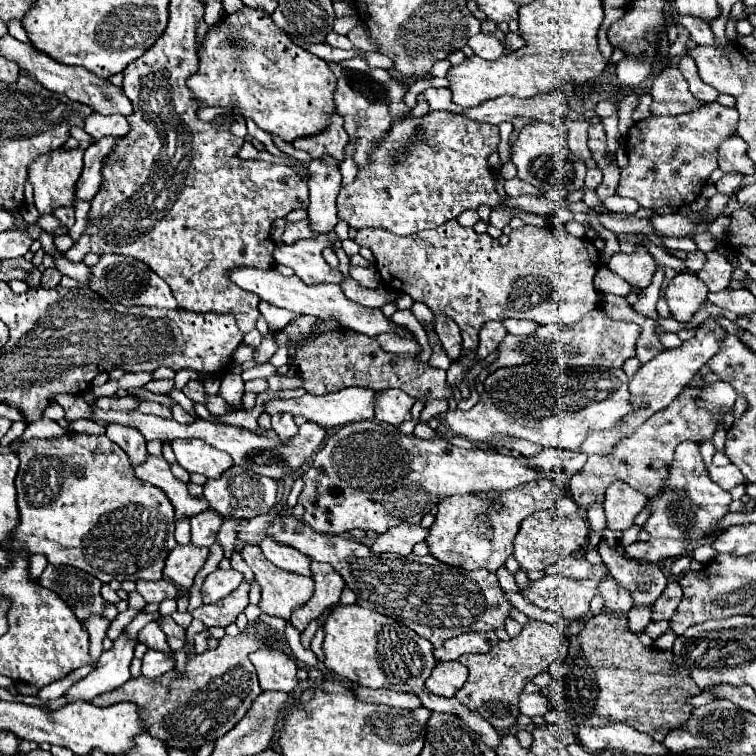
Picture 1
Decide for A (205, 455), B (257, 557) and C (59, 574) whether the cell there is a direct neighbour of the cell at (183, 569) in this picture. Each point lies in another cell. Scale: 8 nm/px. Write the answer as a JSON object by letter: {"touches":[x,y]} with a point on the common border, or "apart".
{"A":"apart","B":"apart","C":"apart"}

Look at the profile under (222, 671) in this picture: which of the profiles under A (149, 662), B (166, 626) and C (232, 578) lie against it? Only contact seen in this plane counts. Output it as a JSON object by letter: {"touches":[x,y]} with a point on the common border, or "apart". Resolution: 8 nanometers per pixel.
{"A":{"touches":[158,676]},"B":"apart","C":"apart"}

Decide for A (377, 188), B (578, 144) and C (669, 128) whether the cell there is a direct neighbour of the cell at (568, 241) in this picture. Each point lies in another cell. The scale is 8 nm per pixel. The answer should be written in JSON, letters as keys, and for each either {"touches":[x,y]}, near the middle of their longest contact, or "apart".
{"A":{"touches":[406,235]},"B":"apart","C":"apart"}

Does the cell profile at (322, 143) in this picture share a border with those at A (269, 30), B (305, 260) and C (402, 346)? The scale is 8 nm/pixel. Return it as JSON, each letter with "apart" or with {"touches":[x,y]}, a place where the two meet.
{"A":{"touches":[318,132]},"B":"apart","C":"apart"}

